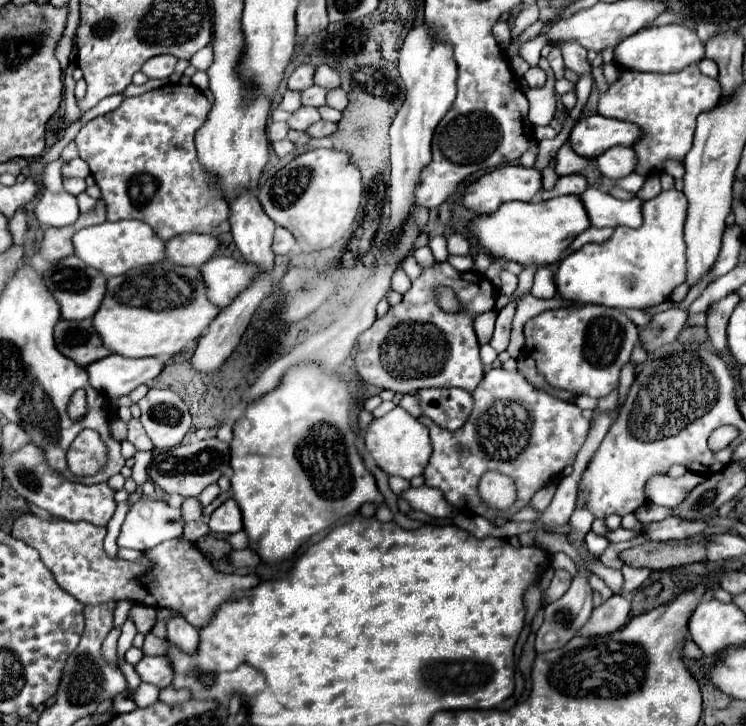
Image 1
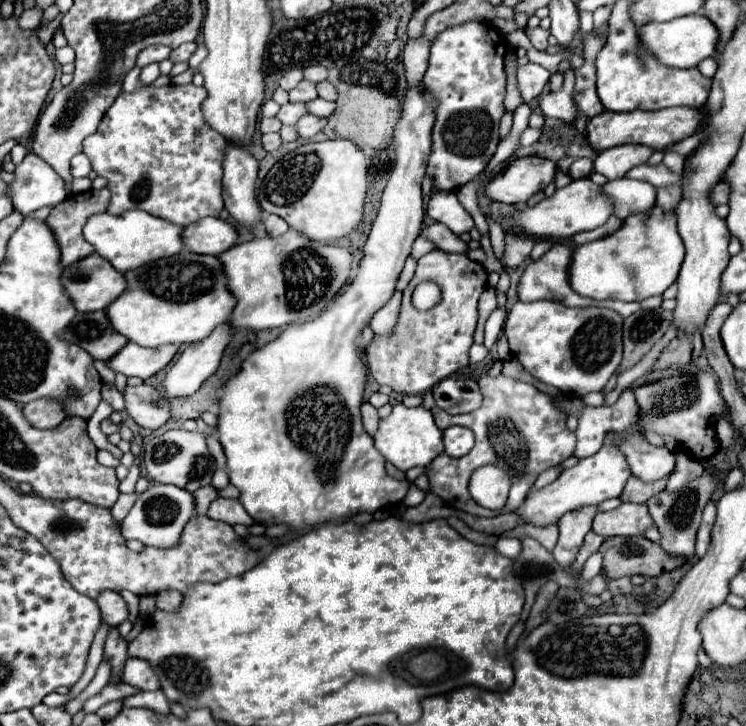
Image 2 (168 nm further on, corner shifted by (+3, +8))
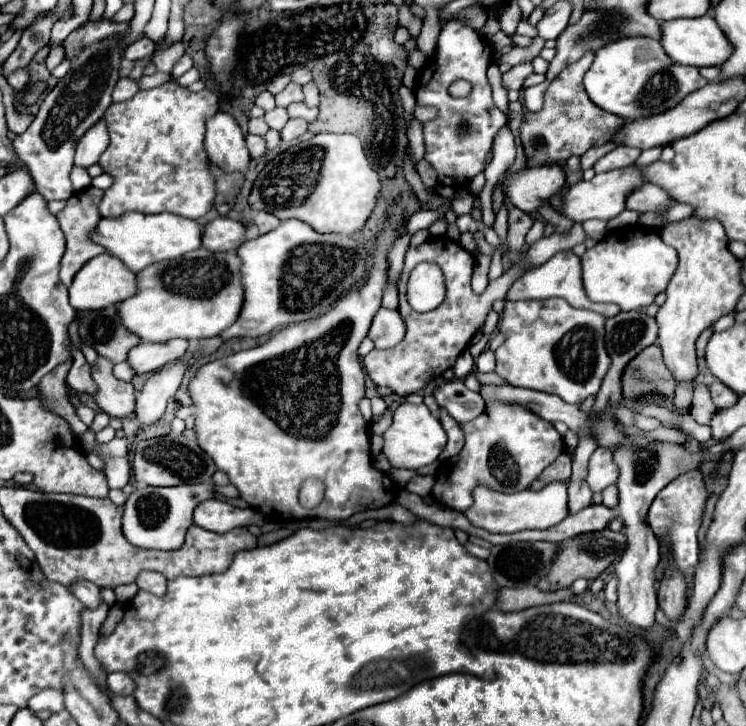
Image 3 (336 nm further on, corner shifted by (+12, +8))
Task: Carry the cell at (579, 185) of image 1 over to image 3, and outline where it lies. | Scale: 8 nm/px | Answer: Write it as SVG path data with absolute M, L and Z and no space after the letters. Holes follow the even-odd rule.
M606 143L606 145L602 145L602 147L592 147L592 149L588 149L588 151L580 157L580 161L582 161L582 169L590 169L590 167L594 167L594 163L596 163L600 157L604 157L606 153L610 153L616 145L618 145L618 143Z

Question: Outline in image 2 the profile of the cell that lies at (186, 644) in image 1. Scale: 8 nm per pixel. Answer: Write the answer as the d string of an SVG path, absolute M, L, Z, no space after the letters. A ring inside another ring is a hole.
M161 591L161 593L157 593L157 609L161 609L161 611L175 613L175 611L179 611L181 603L183 603L183 595L179 591Z

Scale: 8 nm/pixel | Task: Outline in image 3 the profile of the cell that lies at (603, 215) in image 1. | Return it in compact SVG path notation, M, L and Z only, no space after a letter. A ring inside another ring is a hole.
M646 183L642 189L634 191L628 201L626 201L626 209L638 211L638 213L646 213L646 211L662 211L666 207L672 205L672 197L668 195L668 191L664 191L662 187L656 187L654 183Z

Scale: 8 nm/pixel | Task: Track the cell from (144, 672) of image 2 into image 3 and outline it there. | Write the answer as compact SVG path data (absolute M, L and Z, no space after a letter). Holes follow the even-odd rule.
M110 673L106 677L106 685L116 695L132 695L134 693L134 681L126 673Z

